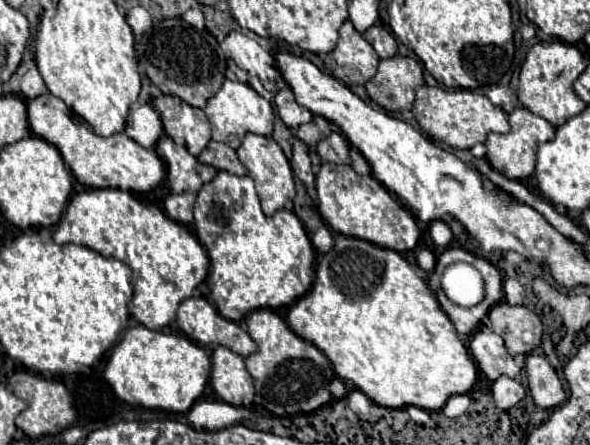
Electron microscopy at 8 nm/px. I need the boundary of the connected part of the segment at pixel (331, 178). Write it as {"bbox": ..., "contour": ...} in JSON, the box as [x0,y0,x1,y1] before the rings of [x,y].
{"bbox":[316,162,420,252],"contour":[[[326,162],[322,164],[316,176],[316,190],[318,190],[318,212],[334,232],[362,238],[376,246],[390,248],[396,252],[416,248],[420,230],[414,216],[396,198],[392,198],[392,194],[386,188],[382,188],[382,184],[376,178],[358,176],[350,166],[338,166]]]}

